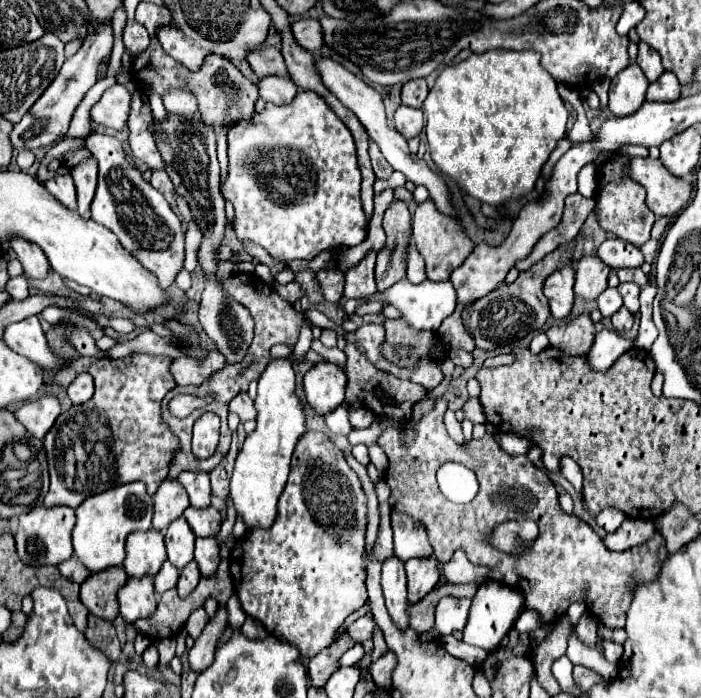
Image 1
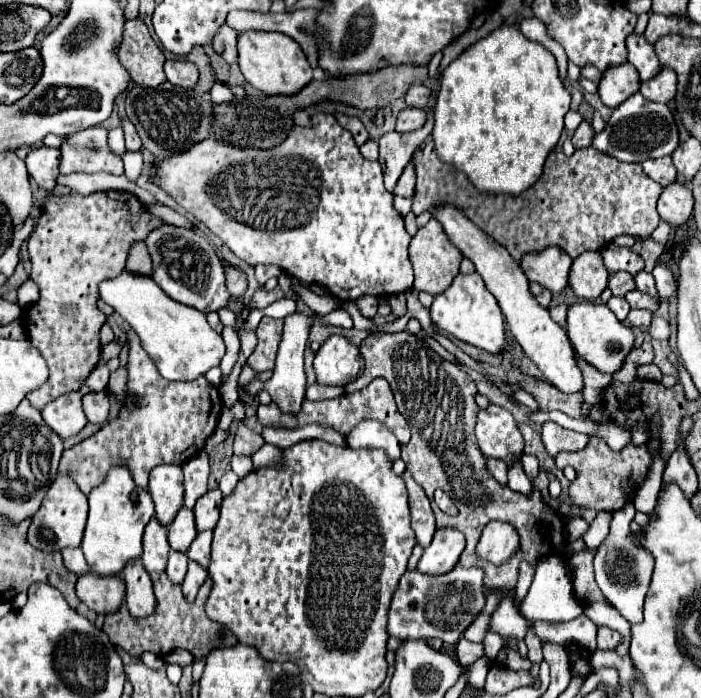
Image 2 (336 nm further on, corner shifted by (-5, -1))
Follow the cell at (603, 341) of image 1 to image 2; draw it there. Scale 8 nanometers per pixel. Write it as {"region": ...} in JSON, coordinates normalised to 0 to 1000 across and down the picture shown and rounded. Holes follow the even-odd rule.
{"region":[[[932,453],[932,461],[926,467],[926,481],[940,484],[940,487],[954,484],[954,461],[946,458],[943,453]]]}

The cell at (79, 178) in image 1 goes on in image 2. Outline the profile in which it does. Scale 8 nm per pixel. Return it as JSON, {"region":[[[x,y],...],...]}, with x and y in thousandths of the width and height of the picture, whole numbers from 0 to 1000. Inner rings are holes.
{"region":[[[133,181],[101,192],[87,209],[87,249],[153,246],[173,252],[175,229],[167,226],[153,209],[153,186]]]}

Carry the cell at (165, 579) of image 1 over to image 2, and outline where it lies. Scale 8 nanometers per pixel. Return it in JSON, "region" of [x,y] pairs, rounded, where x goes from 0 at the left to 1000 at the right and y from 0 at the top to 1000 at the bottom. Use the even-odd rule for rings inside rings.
{"region":[[[244,791],[241,794],[241,805],[238,805],[238,825],[244,834],[250,837],[258,837],[261,828],[264,828],[264,819],[267,819],[267,805],[270,799],[264,794],[252,794],[252,791]]]}

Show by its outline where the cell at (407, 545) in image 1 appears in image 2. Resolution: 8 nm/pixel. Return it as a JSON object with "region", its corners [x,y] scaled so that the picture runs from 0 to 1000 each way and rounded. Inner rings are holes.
{"region":[[[583,676],[575,679],[575,688],[581,693],[583,705],[583,731],[586,731],[586,756],[595,768],[595,777],[609,785],[615,779],[615,771],[621,765],[621,739],[612,722],[609,708],[595,696],[595,691],[586,685]]]}

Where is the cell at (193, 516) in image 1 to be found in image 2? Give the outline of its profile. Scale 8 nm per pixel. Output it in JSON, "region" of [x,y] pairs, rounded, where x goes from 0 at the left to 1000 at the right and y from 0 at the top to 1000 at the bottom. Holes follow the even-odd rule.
{"region":[[[298,702],[292,711],[287,711],[275,728],[278,734],[278,754],[281,762],[304,759],[312,745],[312,725],[315,725],[318,708],[315,702]]]}

